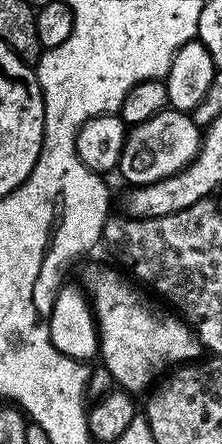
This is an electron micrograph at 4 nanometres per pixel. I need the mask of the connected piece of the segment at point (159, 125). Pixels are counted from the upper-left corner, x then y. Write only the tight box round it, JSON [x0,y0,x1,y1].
[118,108,202,186]

